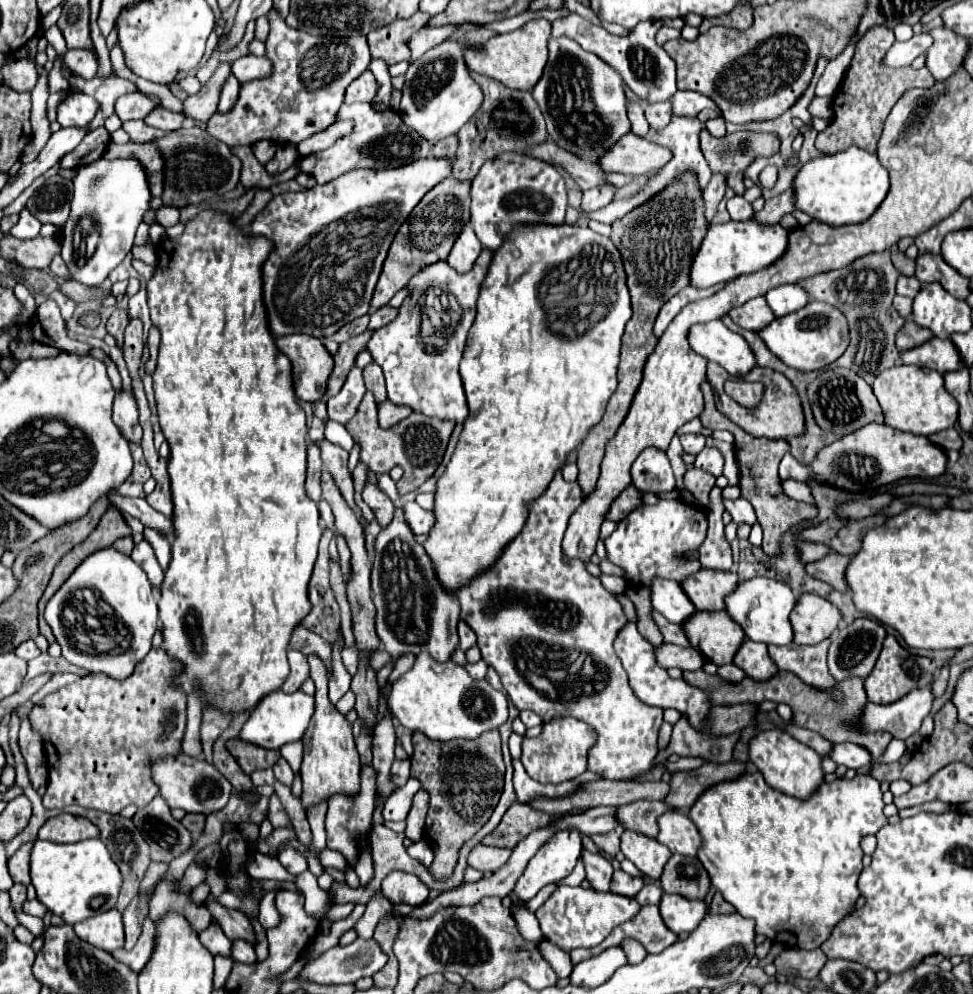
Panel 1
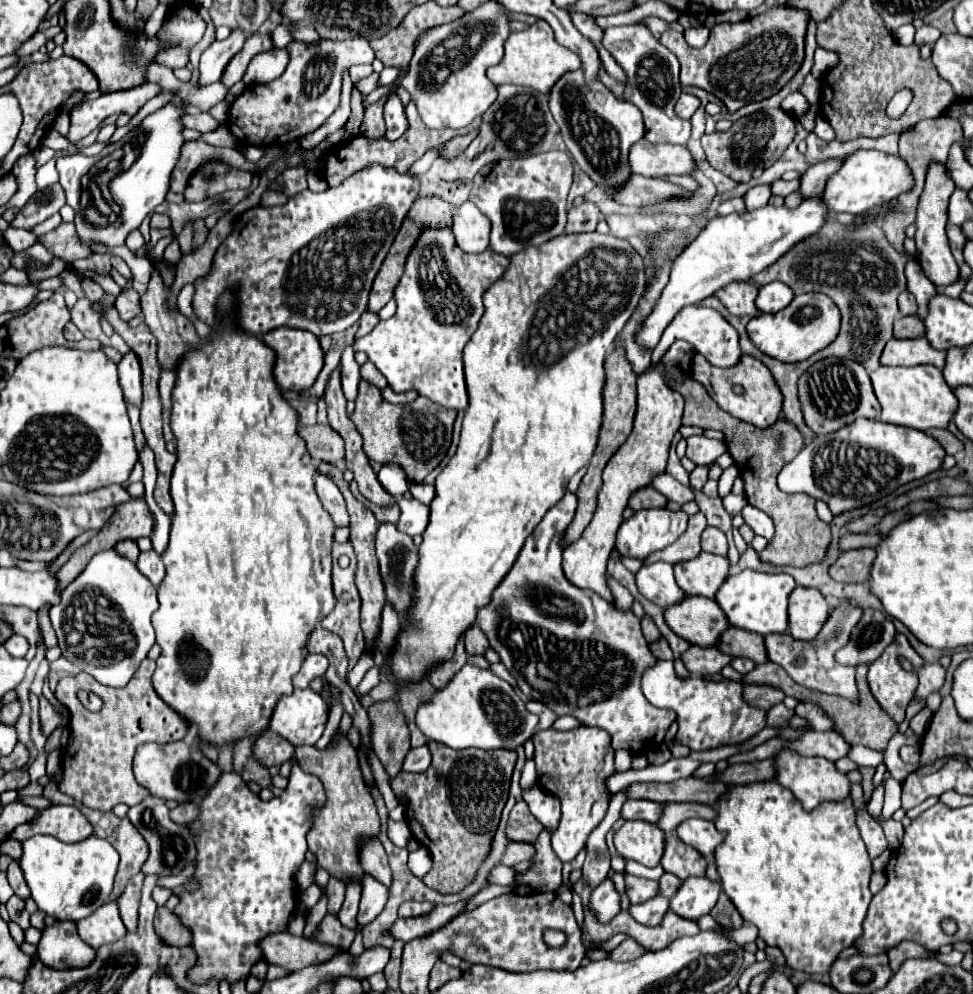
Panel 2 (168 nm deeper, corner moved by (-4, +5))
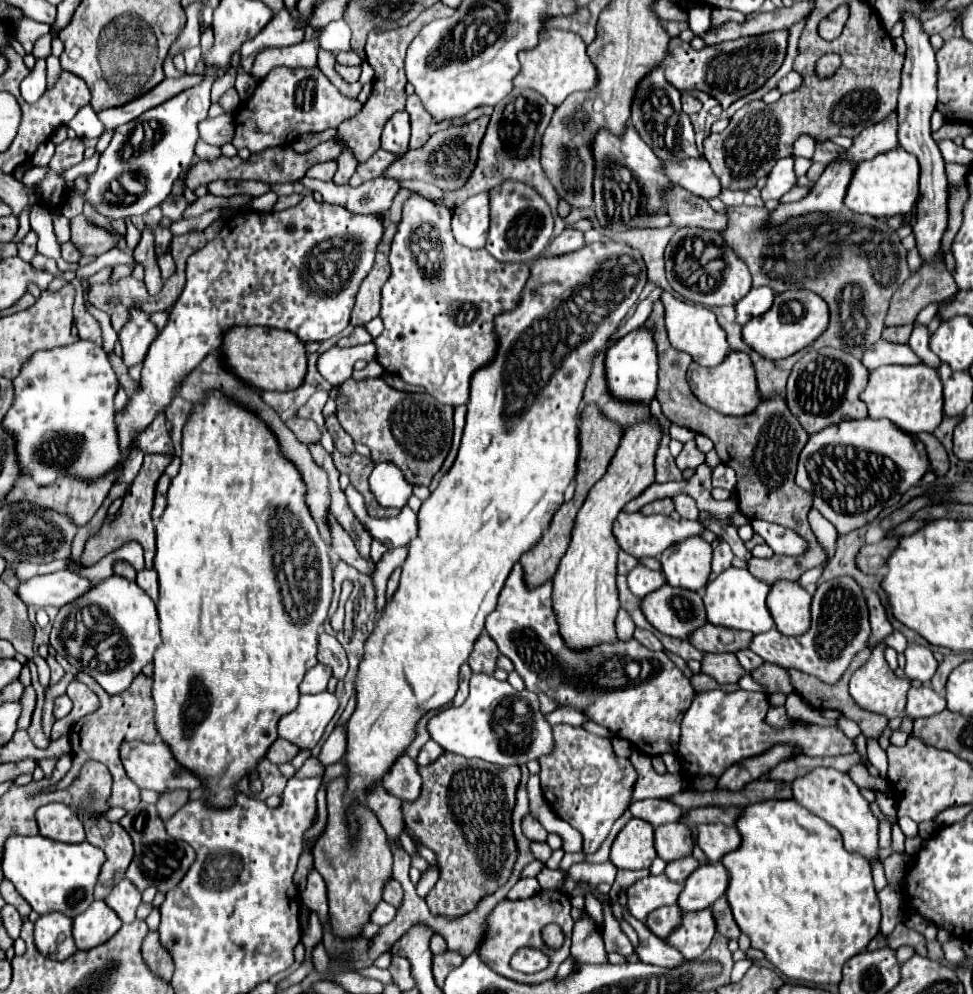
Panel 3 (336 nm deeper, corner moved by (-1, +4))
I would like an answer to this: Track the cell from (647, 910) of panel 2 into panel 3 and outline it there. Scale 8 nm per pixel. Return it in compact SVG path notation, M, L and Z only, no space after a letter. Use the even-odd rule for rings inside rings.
M676 904L656 908L654 912L648 914L646 926L652 934L664 938L664 934L670 934L680 924L680 914L682 914L682 910Z

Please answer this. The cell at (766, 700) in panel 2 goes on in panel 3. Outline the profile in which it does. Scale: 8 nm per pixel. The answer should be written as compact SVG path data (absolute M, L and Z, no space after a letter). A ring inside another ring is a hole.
M764 662L760 668L752 670L750 674L752 674L752 678L754 678L760 686L766 688L766 694L768 694L768 696L774 694L774 692L782 692L782 694L788 696L788 694L792 692L792 686L790 686L790 682L788 682L788 674L786 674L786 670L780 668L780 666L774 666L774 664Z

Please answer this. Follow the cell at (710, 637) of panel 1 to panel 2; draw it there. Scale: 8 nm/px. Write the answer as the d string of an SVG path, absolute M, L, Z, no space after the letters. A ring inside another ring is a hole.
M687 595L665 609L665 623L681 639L701 647L713 647L717 637L729 629L725 613L713 599Z

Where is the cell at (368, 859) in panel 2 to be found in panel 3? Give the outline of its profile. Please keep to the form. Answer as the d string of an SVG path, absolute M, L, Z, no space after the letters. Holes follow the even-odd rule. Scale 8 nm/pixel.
M390 878L390 880L384 884L382 898L384 898L388 904L398 906L398 904L400 904L400 898L402 898L402 886L400 886L400 882L396 882L396 880Z

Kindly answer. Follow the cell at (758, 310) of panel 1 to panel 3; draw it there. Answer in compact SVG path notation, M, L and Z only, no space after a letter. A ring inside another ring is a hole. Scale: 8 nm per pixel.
M680 228L666 246L666 278L674 294L704 306L736 306L752 288L748 266L716 230Z

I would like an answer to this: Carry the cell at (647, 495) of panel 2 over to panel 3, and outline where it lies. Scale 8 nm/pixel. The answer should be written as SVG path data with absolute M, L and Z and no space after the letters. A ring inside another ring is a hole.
M660 498L660 500L654 500L654 502L646 504L640 512L648 516L648 514L670 514L672 510L674 510L672 500L670 498Z

